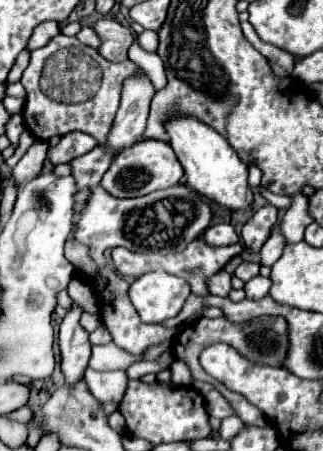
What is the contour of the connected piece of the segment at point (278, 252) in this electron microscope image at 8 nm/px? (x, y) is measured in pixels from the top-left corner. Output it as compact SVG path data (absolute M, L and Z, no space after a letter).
M274 228L272 230L272 236L262 244L262 248L258 250L258 254L252 252L252 250L248 250L248 248L244 248L240 256L242 256L244 262L256 262L260 266L272 266L282 256L284 246L286 246L284 244L284 238L280 236L278 228Z

